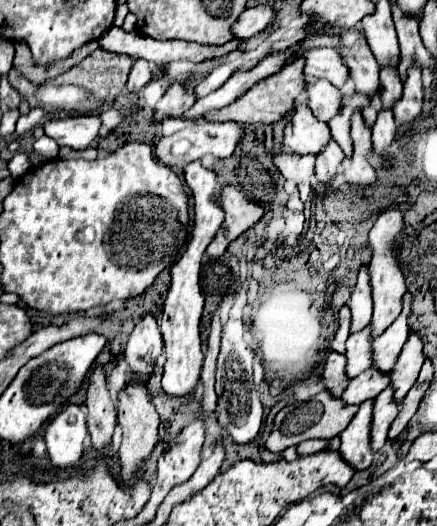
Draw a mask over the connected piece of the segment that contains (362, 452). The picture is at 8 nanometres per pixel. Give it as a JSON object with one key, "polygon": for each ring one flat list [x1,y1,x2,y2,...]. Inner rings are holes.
{"polygon":[[372,400,360,404,360,410,348,424,348,428,340,434,338,454,352,466,356,472,366,470,372,464,370,450,370,420,372,420]]}

